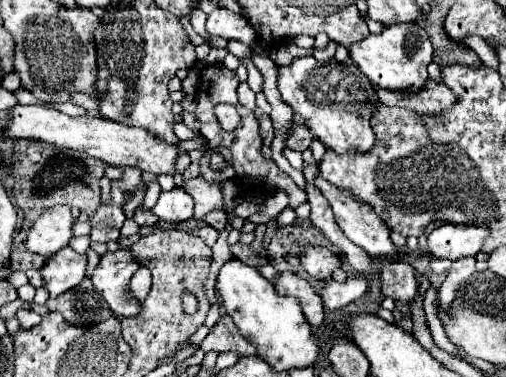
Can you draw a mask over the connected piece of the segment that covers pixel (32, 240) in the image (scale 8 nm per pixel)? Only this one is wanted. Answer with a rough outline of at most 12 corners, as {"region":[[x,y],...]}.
{"region":[[71,207],[47,209],[29,229],[25,249],[51,257],[69,243]]}

